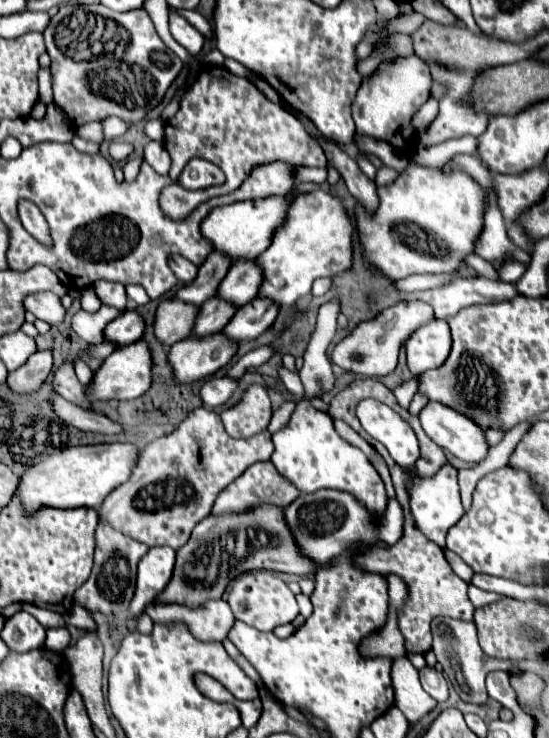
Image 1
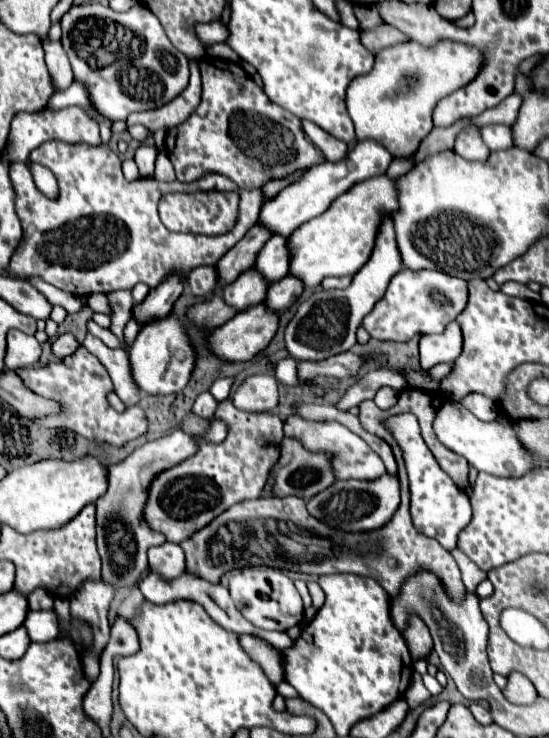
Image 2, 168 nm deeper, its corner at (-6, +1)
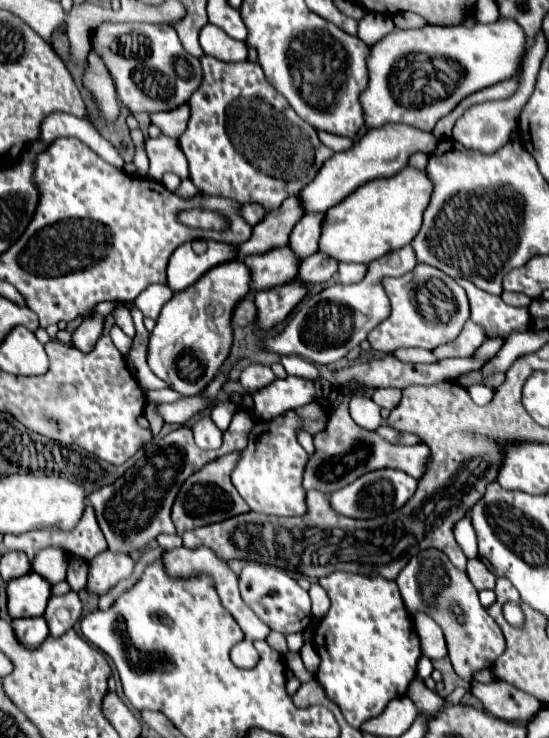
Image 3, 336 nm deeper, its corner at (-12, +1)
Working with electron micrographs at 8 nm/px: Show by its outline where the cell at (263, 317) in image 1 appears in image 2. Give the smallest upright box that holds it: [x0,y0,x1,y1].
[264,276,302,312]

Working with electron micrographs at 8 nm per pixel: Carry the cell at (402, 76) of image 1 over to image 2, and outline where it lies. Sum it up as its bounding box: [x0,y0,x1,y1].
[346,40,484,156]

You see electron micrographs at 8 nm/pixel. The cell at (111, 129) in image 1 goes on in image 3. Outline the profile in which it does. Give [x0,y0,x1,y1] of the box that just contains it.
[150,104,190,138]

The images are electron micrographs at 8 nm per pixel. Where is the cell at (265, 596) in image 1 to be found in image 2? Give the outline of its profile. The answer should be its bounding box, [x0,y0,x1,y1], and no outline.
[230,566,304,632]

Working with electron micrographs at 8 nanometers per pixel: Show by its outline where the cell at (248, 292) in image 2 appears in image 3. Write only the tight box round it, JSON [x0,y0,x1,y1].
[244,246,300,294]

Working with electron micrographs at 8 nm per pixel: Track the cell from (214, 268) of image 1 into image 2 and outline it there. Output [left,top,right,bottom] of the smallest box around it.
[216,224,272,284]

